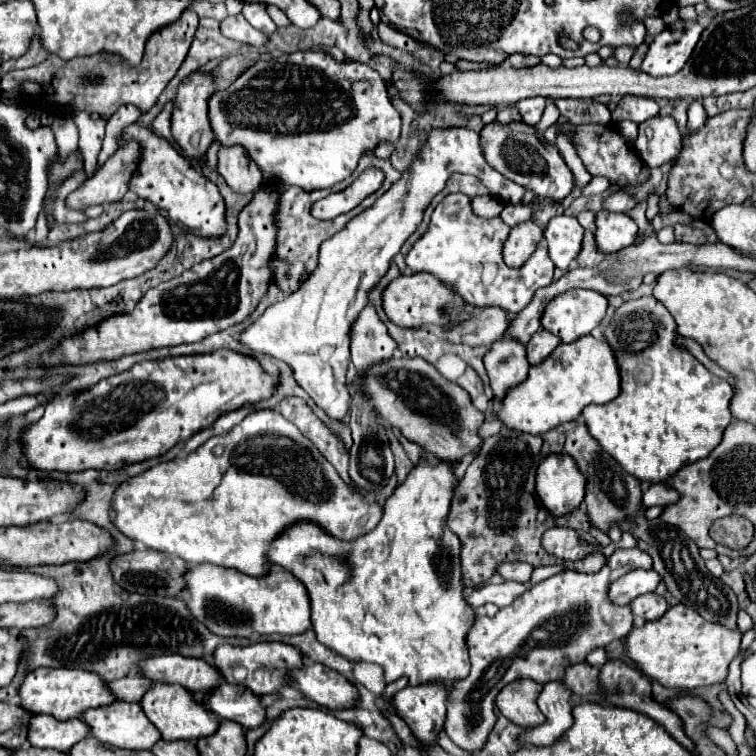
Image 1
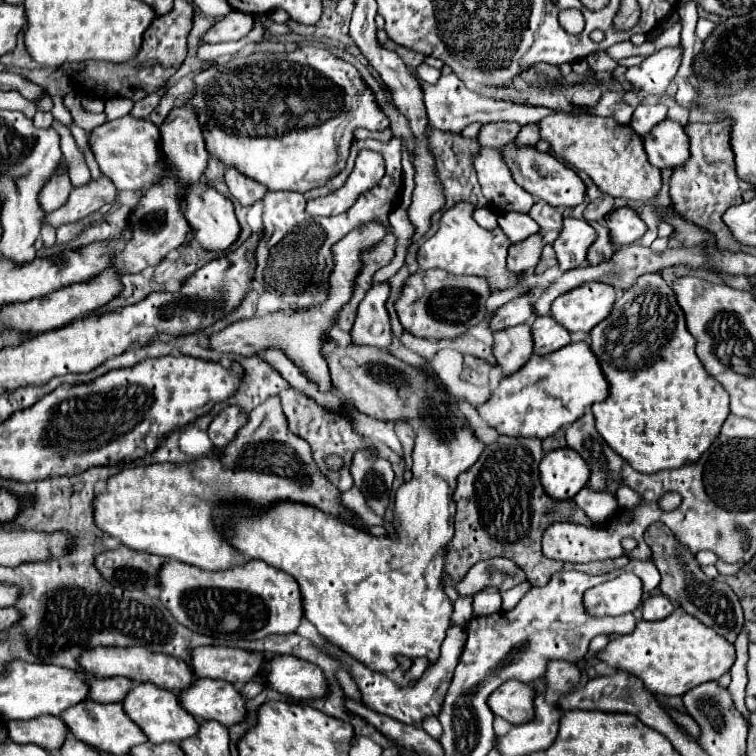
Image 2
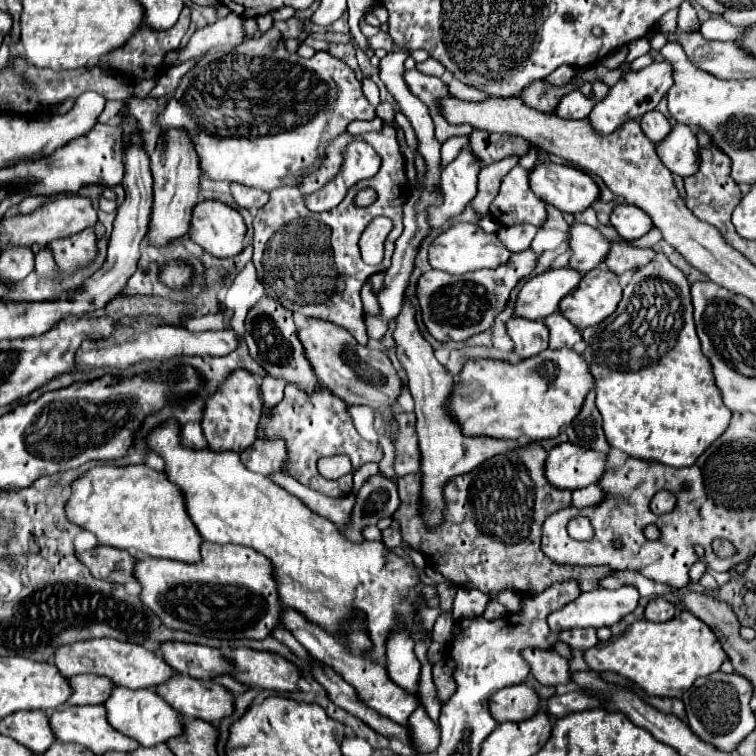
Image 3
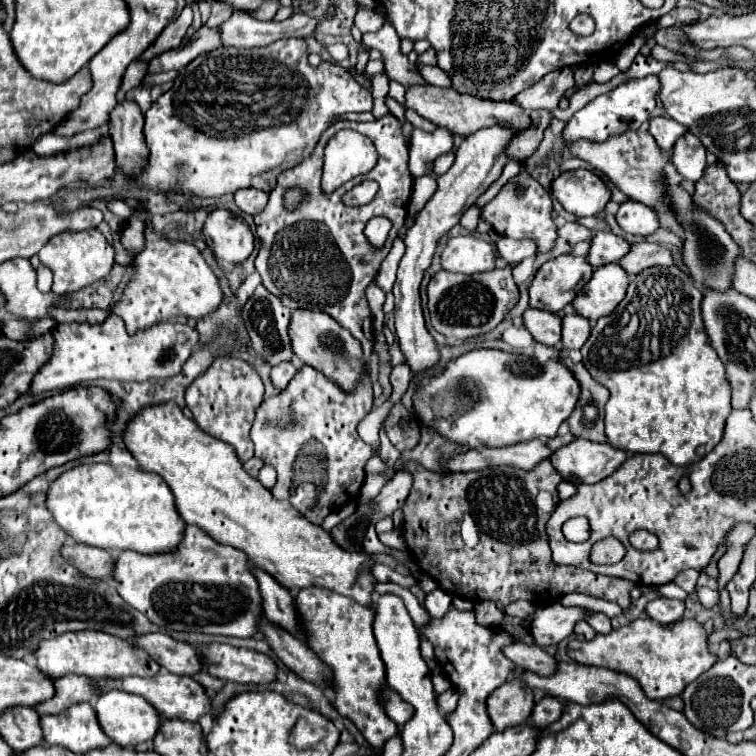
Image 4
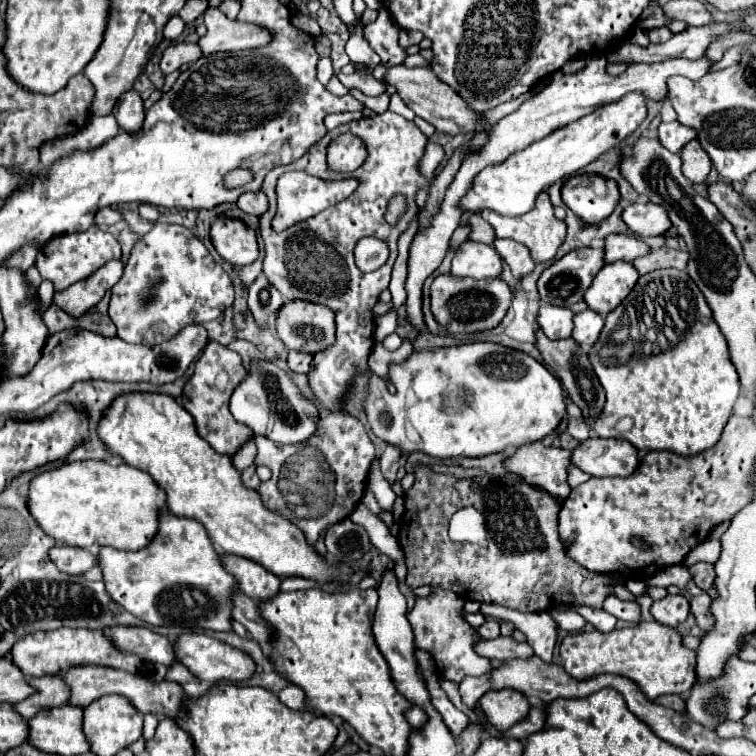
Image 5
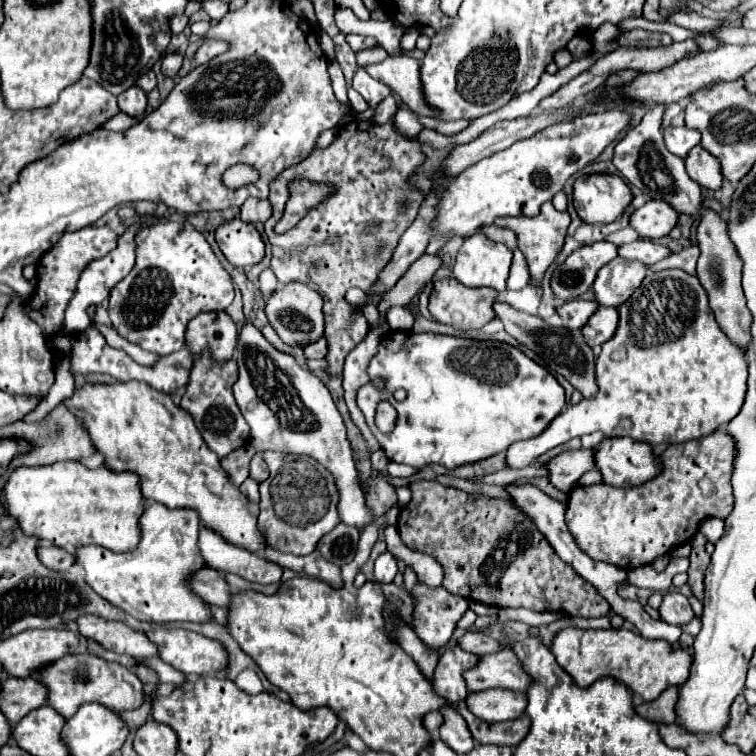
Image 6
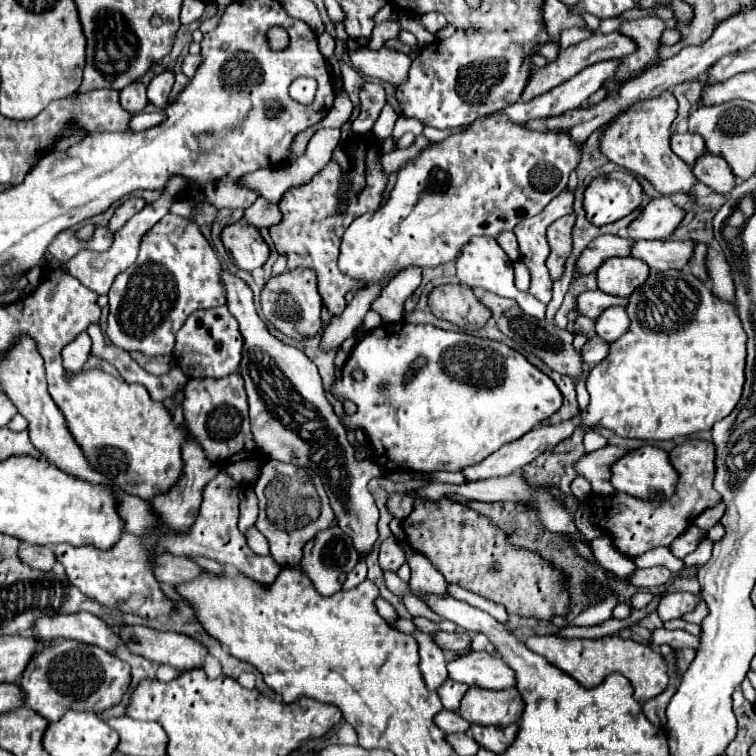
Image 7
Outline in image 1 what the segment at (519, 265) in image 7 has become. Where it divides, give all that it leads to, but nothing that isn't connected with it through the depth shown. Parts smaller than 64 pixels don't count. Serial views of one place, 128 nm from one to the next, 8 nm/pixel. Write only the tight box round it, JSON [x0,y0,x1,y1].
[500,204,532,226]

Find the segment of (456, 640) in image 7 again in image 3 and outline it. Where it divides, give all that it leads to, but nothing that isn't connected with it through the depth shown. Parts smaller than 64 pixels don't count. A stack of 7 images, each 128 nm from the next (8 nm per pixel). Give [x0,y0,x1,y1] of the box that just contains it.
[524,650,570,686]

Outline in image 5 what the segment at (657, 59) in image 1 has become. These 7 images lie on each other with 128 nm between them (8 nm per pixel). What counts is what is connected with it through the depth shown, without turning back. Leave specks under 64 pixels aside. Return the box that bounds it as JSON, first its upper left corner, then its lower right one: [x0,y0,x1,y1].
[462,92,646,216]

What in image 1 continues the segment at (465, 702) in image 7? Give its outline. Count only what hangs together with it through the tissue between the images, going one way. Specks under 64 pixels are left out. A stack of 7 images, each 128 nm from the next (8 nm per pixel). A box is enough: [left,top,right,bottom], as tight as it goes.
[496,680,544,728]

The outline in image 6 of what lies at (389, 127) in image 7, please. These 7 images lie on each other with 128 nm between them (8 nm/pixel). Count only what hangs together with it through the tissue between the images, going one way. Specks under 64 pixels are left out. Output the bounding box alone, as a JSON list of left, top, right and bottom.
[372,96,396,124]

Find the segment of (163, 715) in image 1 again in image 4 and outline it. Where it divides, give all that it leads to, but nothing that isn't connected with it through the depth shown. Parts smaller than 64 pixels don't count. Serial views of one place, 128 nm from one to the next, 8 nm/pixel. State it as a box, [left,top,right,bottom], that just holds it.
[96,690,162,746]

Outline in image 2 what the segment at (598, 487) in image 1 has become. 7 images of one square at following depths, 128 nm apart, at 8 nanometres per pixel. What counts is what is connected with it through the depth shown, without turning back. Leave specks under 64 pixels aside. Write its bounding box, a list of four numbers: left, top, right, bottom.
[566,408,744,642]

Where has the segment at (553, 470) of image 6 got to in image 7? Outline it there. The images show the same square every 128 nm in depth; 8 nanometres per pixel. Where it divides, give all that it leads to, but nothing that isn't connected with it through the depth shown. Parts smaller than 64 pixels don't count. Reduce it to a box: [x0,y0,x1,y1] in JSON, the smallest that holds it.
[574,446,624,496]

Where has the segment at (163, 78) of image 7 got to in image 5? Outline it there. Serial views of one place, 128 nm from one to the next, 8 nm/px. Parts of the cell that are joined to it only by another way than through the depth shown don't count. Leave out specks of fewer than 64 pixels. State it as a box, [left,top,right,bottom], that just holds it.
[160,42,202,74]

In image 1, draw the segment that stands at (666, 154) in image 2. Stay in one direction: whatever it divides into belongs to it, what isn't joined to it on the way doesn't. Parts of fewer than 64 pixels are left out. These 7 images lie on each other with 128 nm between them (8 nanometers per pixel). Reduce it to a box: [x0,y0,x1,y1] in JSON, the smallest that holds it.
[636,116,682,166]

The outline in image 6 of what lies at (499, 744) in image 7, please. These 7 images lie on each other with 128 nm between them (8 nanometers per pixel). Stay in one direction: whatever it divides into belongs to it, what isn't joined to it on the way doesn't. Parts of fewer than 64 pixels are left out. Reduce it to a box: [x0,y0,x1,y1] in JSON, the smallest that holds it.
[458,700,532,748]

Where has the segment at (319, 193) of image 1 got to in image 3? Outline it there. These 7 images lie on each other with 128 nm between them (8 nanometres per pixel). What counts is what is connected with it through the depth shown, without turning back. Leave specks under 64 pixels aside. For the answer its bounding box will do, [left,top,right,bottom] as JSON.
[254,126,408,344]

